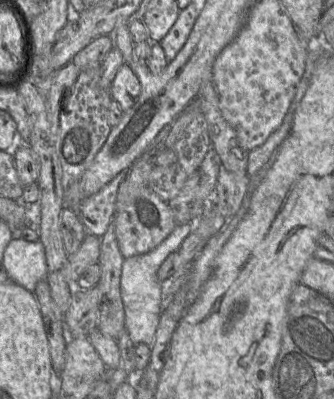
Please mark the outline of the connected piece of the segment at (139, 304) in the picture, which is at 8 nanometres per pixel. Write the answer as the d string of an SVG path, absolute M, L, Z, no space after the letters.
M194 222L177 224L172 233L152 251L124 258L120 289L125 311L125 326L134 345L140 343L153 345L160 320L162 300L162 285L157 278L157 271L170 254L177 252L192 231L194 231Z

